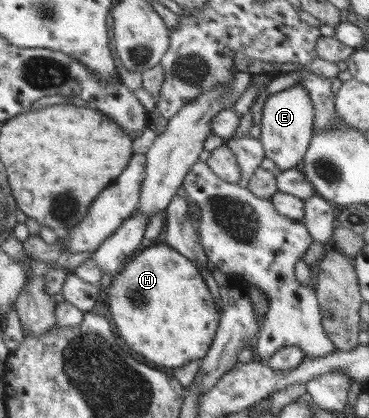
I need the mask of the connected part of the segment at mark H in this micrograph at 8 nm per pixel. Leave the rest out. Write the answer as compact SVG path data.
M166 242L145 243L106 290L120 337L148 362L175 369L206 356L221 313L195 263Z

